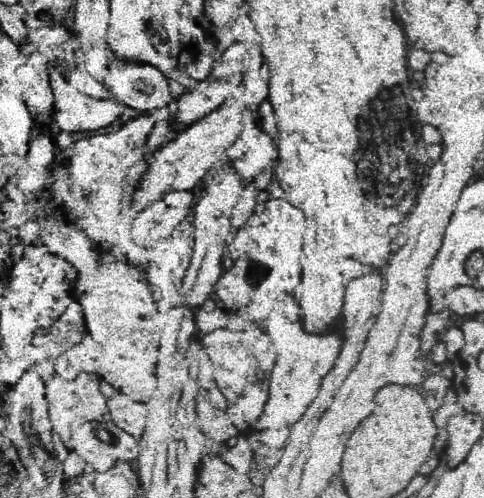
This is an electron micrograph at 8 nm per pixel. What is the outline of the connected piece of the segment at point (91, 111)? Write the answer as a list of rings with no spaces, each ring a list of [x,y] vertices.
[[[56,63],[48,65],[48,75],[50,75],[50,87],[52,87],[52,95],[54,95],[54,109],[56,109],[56,125],[66,131],[66,133],[88,133],[88,131],[98,131],[108,127],[110,123],[114,123],[122,113],[124,113],[124,105],[114,101],[114,99],[92,99],[88,95],[78,93],[74,87],[70,87],[68,81],[64,81],[60,69]]]

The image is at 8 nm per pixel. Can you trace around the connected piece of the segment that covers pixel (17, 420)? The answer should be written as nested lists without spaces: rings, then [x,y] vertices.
[[[26,371],[20,377],[20,381],[12,387],[12,395],[6,403],[6,411],[8,411],[8,417],[6,417],[8,425],[6,425],[2,435],[8,437],[8,441],[18,449],[22,459],[28,465],[34,465],[34,451],[32,451],[34,443],[42,443],[50,451],[50,457],[54,459],[54,453],[52,453],[52,423],[50,423],[50,417],[48,417],[48,403],[46,403],[46,383],[40,375],[36,375],[34,371]]]

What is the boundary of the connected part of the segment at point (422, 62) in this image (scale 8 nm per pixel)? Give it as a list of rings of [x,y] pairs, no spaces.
[[[414,47],[414,49],[410,51],[408,63],[410,63],[410,67],[412,67],[414,71],[426,71],[426,67],[428,67],[428,63],[430,63],[430,55],[428,55],[426,51],[420,51],[420,49]]]

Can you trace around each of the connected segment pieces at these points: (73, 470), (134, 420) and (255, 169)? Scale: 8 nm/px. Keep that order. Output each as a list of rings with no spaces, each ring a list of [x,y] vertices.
[[[72,451],[68,455],[68,459],[62,463],[62,471],[66,477],[78,477],[78,475],[84,475],[84,461]]]
[[[116,393],[108,399],[108,411],[110,411],[112,421],[120,429],[134,435],[136,439],[140,437],[140,433],[144,431],[146,413],[148,413],[148,407],[144,403],[136,403],[136,401],[128,399],[126,395]]]
[[[258,125],[246,127],[238,137],[238,141],[228,149],[228,157],[234,165],[234,171],[246,185],[252,183],[256,175],[268,171],[270,163],[278,155],[280,149],[276,147],[276,139],[264,133]]]

